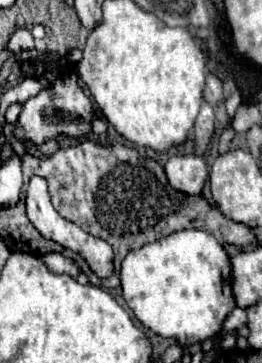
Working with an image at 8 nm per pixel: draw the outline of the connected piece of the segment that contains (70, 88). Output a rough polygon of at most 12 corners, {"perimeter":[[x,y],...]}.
{"perimeter":[[62,76],[22,104],[16,134],[40,146],[92,130],[94,104]]}

